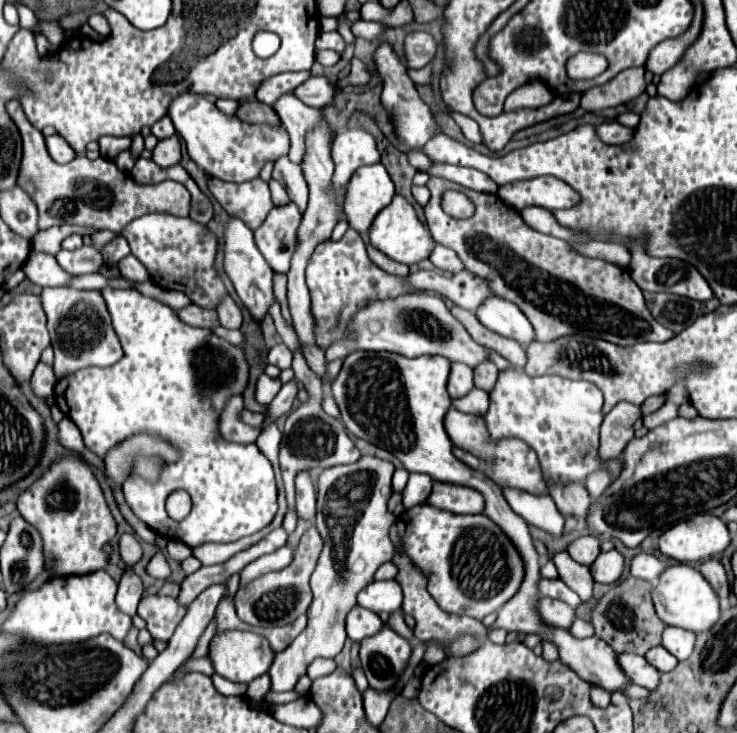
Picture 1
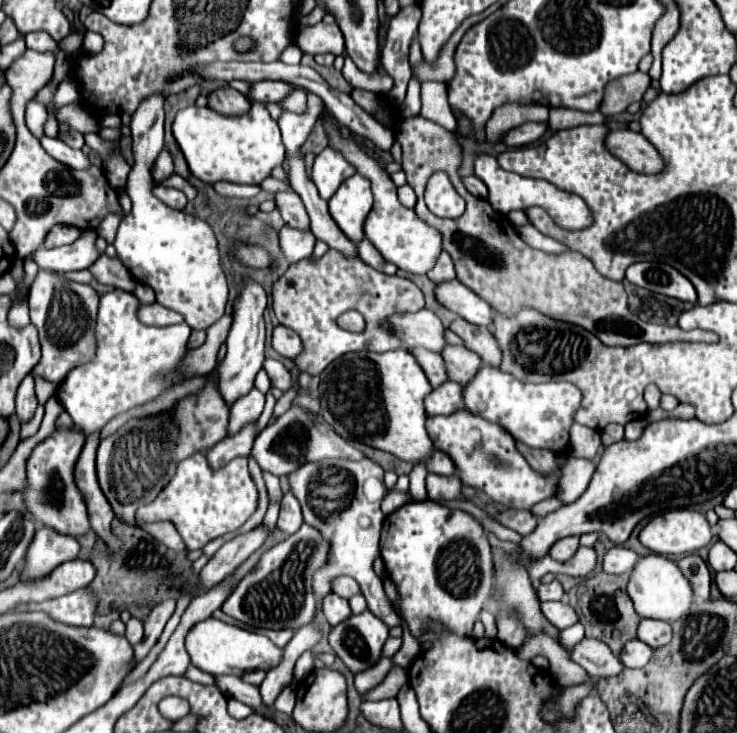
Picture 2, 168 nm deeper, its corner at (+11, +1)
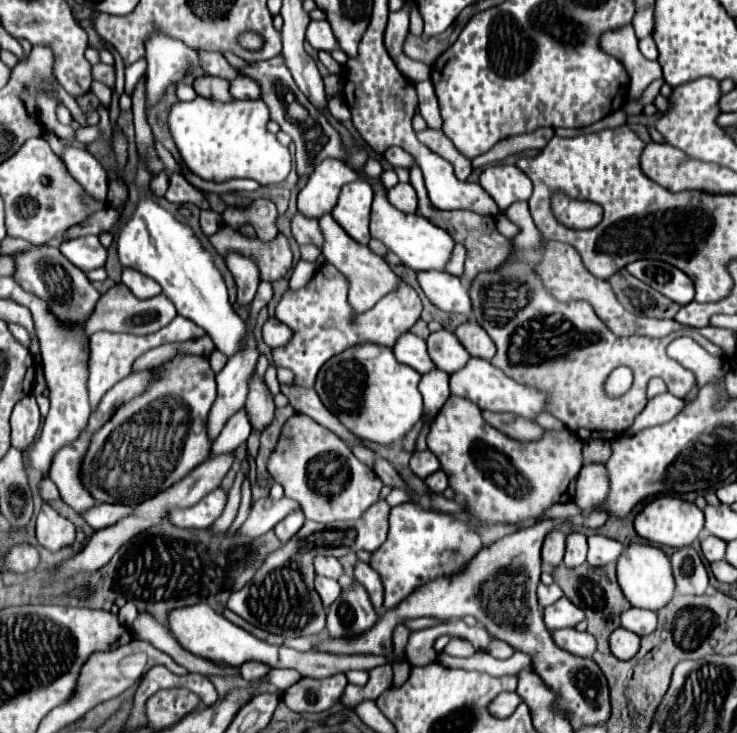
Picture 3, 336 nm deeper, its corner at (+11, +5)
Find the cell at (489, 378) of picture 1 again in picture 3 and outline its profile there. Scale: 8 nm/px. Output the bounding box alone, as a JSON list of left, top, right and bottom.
[427,329,471,375]

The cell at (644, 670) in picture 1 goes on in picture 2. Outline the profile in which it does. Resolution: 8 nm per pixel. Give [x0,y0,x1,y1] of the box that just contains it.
[569,637,623,679]

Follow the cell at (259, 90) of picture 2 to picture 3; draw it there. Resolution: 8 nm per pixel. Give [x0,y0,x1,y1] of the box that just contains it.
[231,75,261,99]

